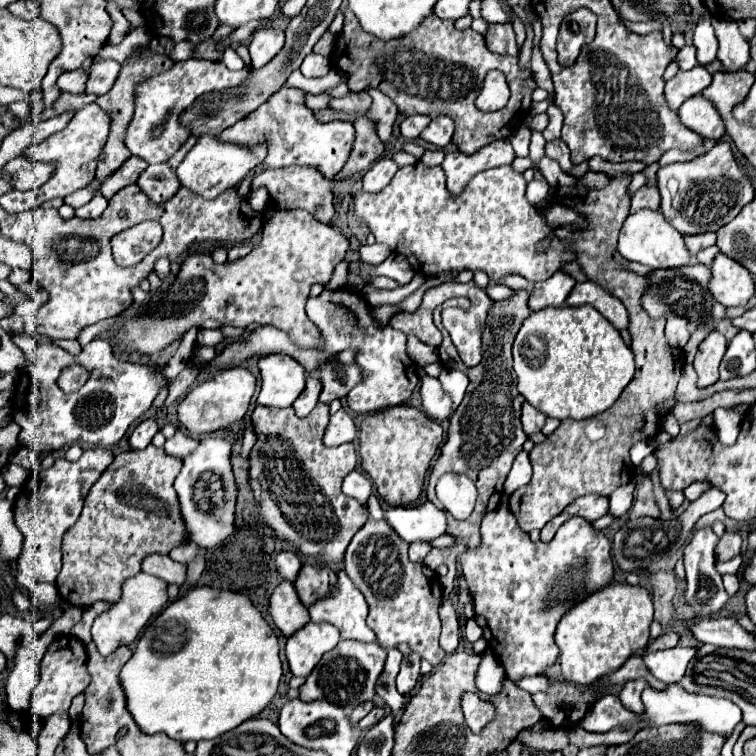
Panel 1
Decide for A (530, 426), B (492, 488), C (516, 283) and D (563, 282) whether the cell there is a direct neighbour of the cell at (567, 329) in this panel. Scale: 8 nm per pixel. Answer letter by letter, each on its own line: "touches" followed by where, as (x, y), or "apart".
A: touches (536, 408)
B: touches (512, 358)
C: apart
D: touches (548, 307)

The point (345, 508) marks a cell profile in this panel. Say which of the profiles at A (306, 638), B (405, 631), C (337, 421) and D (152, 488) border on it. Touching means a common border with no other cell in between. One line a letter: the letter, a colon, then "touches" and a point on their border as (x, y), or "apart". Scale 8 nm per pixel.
A: apart
B: touches (352, 537)
C: touches (332, 446)
D: apart

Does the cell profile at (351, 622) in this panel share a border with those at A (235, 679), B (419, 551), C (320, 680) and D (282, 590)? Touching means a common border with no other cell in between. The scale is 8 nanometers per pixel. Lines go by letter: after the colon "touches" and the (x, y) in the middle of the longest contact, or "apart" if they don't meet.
A: apart
B: apart
C: touches (357, 640)
D: touches (308, 613)

